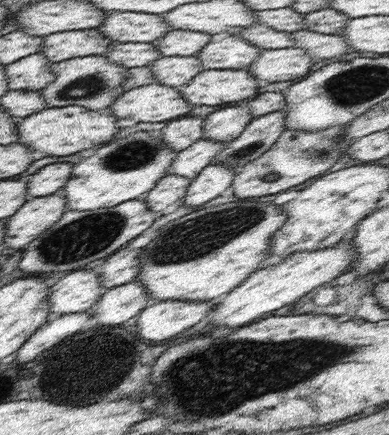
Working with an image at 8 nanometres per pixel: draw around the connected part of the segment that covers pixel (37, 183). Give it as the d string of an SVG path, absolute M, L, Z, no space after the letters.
M55 162L39 169L29 177L27 198L49 196L64 188L69 180L74 164Z

